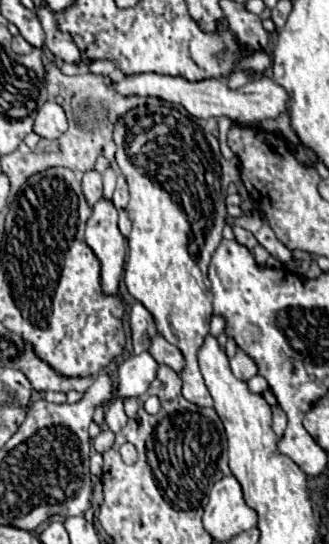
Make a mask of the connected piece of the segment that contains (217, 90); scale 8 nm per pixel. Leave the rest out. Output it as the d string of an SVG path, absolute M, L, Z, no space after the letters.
M160 73L124 75L120 81L112 81L110 87L122 97L130 97L130 95L156 97L168 103L182 105L192 117L198 117L198 119L228 117L236 125L250 125L262 119L276 119L280 113L286 111L286 99L288 99L288 93L266 75L262 75L260 79L252 79L248 85L238 87L238 89L230 89L220 79L186 81L184 77L170 77L170 75L160 75Z

